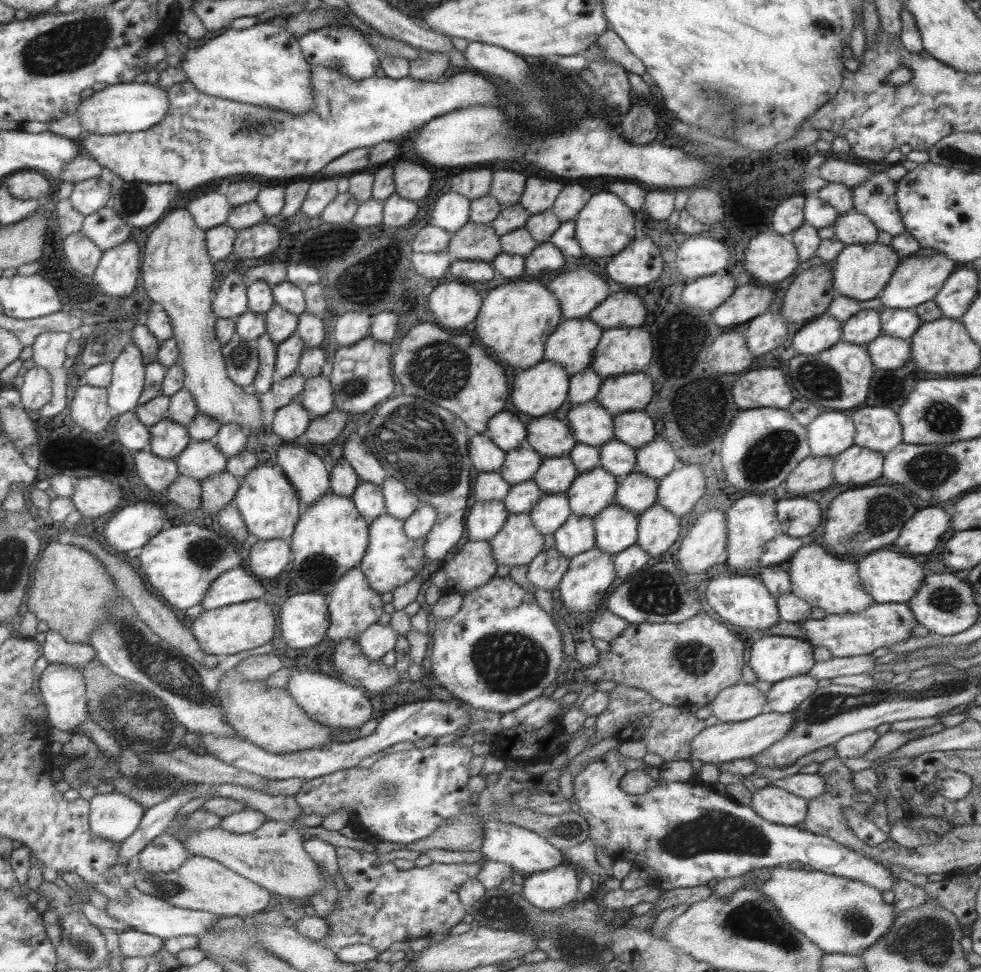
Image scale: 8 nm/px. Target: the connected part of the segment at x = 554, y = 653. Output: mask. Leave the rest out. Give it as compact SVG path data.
M494 575L481 587L469 590L454 616L437 621L432 633L433 646L430 656L432 676L443 689L451 692L456 700L474 709L489 712L518 711L522 705L538 699L557 680L564 660L563 641L550 614L540 607L534 593L520 587L509 575Z

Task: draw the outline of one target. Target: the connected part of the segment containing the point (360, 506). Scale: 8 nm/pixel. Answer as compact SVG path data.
M360 481L350 497L355 502L358 512L369 524L374 522L378 516L387 512L383 490L380 485Z

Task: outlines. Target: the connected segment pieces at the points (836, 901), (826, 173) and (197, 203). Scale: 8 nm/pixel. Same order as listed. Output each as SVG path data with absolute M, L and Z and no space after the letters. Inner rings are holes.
M778 865L772 867L769 873L760 875L758 890L769 898L780 914L794 928L806 935L816 946L824 952L841 952L842 954L861 955L874 942L884 936L894 922L896 905L887 904L882 899L882 891L859 880L849 879L842 875L828 874L816 869L790 868Z
M833 153L826 156L825 161L818 168L818 172L819 176L828 182L839 182L847 184L849 187L864 182L876 173L866 165L850 163L845 156Z
M217 190L194 198L186 209L192 214L195 224L206 231L227 224L232 208L224 191Z

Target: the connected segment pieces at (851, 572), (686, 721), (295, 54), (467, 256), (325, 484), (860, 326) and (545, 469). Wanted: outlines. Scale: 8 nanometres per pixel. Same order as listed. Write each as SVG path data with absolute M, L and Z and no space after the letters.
M822 542L802 545L789 562L791 592L802 597L811 606L823 608L828 615L854 614L874 603L870 593L863 589L856 559L836 557L835 553L829 551Z
M619 684L608 692L608 706L596 718L596 732L590 736L588 746L596 745L605 738L616 738L620 743L638 741L646 745L648 753L662 757L664 761L689 760L692 740L706 730L705 720L698 720L691 712L682 712L680 707L669 706L655 700L648 692Z
M255 24L248 29L225 29L200 47L189 49L181 63L190 81L203 93L262 108L302 114L315 108L311 68L297 39L286 27Z
M469 221L453 233L447 252L458 260L492 262L502 252L500 238L491 224Z
M302 444L283 445L277 454L277 464L294 485L303 506L312 504L330 490L330 472L320 456L308 451Z
M862 309L843 322L841 340L867 345L883 334L879 310Z
M569 455L545 457L532 479L544 493L566 493L578 473Z

